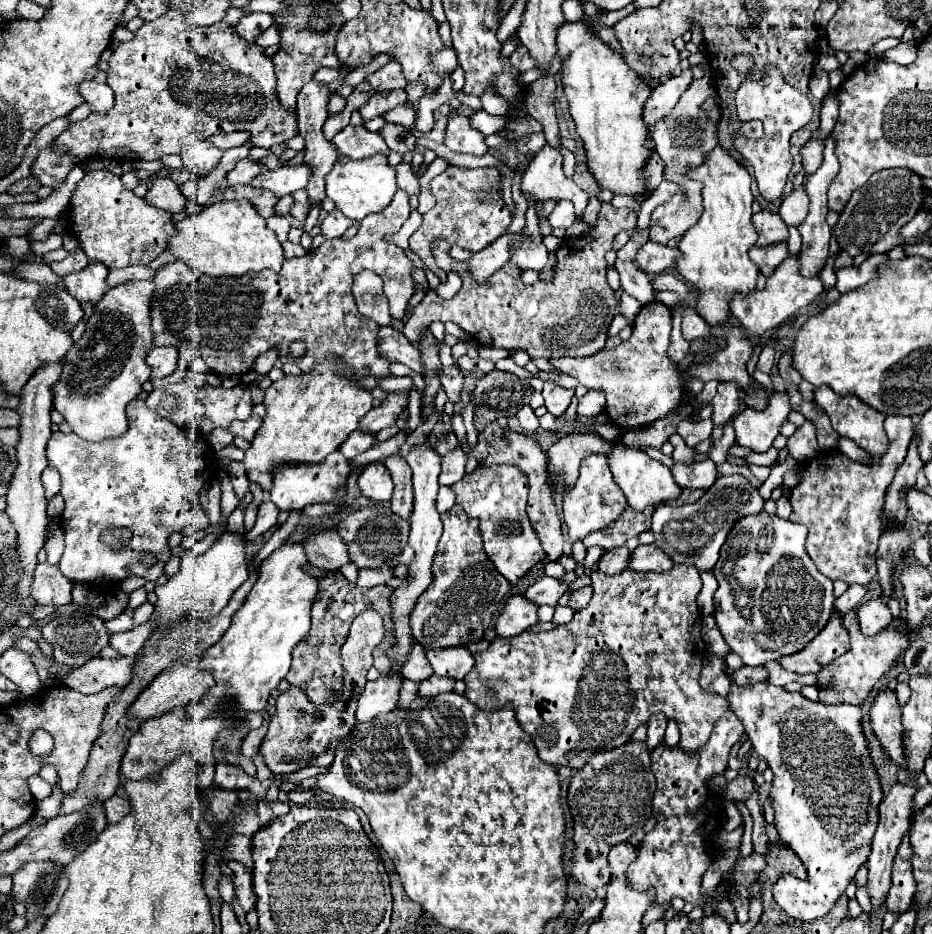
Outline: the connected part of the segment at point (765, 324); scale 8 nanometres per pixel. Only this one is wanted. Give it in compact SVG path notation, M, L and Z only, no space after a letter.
M787 256L783 264L779 264L779 268L767 278L767 284L763 290L755 288L755 292L749 292L747 296L735 296L731 302L731 312L737 318L737 322L747 330L749 336L761 336L769 328L791 318L803 306L811 304L817 296L823 294L823 290L825 288L823 288L823 280L819 274L811 278L803 276L799 256Z

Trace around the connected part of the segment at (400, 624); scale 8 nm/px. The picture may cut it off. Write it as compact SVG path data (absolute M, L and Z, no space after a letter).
M429 438L427 442L419 444L419 446L413 446L405 458L413 470L413 510L411 510L411 534L409 534L409 546L415 550L415 560L409 564L409 584L401 586L395 590L395 594L391 596L391 602L393 602L393 632L397 636L397 646L393 650L389 650L389 656L395 660L393 664L393 670L391 672L399 672L403 662L407 660L407 654L411 650L411 644L413 644L413 636L411 636L411 628L409 628L409 612L413 610L417 598L423 594L423 590L431 584L431 562L433 562L433 556L435 556L435 550L437 550L437 542L439 542L439 536L443 532L443 526L441 526L441 518L439 518L439 512L435 510L435 498L437 498L437 490L439 490L439 472L441 472L441 458L437 454L437 450L429 444Z

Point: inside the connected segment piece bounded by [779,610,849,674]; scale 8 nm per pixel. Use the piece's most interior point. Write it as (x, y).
(833, 641)

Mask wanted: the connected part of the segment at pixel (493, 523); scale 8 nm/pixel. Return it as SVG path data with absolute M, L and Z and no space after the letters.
M479 466L473 474L463 476L459 484L451 486L457 504L473 518L479 520L485 552L495 568L511 582L517 584L537 562L545 558L545 552L531 528L525 514L527 504L527 478L515 466Z

